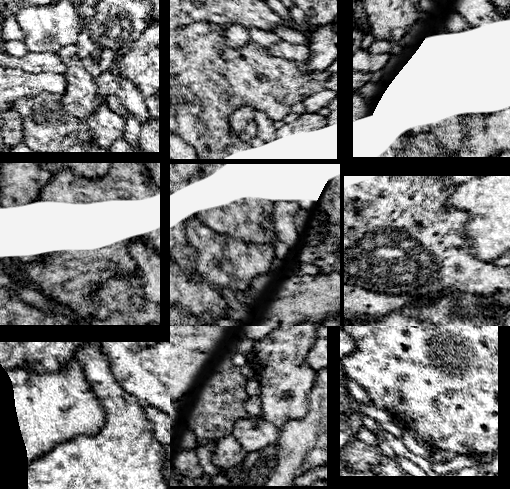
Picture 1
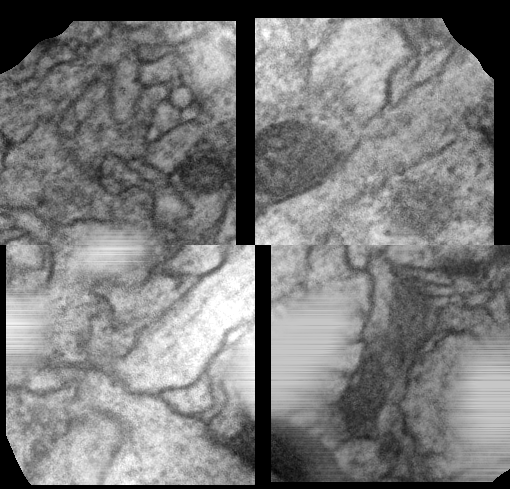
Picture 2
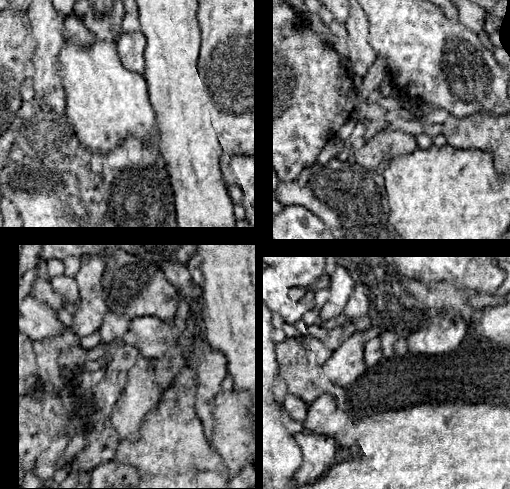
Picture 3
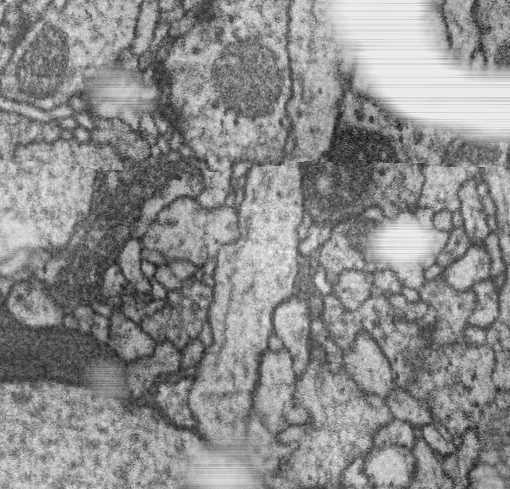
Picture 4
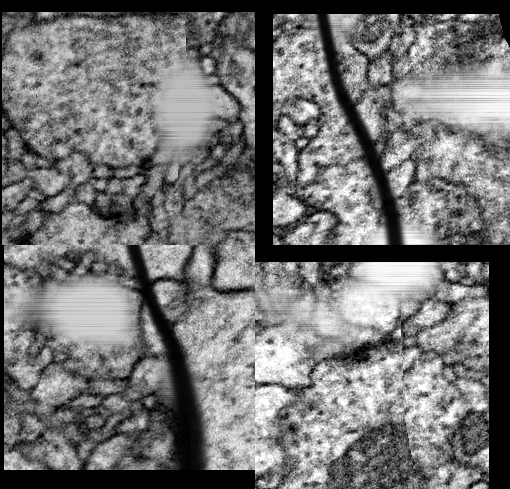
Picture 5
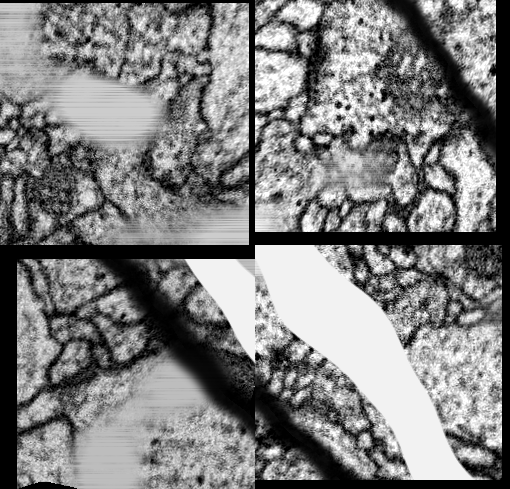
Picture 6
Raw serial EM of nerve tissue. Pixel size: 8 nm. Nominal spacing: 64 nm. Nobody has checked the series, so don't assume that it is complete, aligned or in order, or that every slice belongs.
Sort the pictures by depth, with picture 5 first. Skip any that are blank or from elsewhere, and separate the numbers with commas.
5, 6, 1, 2, 4, 3

